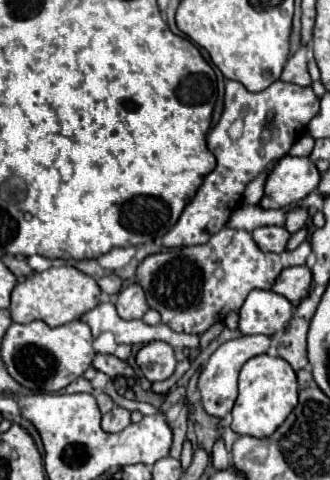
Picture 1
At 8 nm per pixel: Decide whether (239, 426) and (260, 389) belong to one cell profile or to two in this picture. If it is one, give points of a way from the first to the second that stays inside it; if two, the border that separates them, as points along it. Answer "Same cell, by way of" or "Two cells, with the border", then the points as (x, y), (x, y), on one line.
Same cell, by way of (239, 418)

